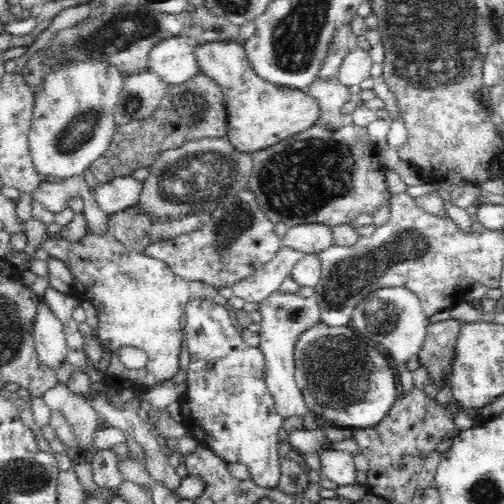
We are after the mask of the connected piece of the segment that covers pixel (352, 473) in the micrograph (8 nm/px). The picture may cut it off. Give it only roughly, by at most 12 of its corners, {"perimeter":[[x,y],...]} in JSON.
{"perimeter":[[328,448],[320,475],[338,486],[356,484],[354,456]]}

